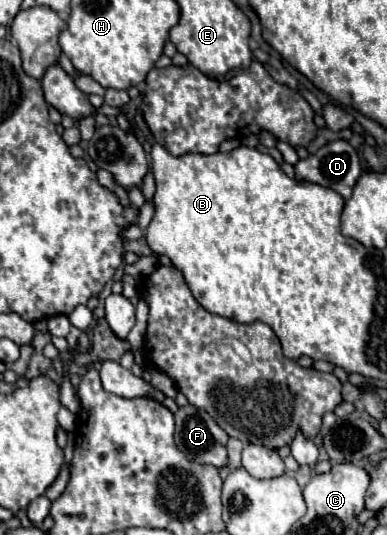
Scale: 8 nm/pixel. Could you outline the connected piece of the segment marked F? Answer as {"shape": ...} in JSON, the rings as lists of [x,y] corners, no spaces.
{"shape":[[[191,404],[179,408],[179,412],[175,414],[175,444],[177,448],[191,460],[191,462],[197,462],[201,466],[215,466],[217,470],[219,468],[225,468],[229,462],[227,462],[227,434],[217,426],[217,422],[205,412],[205,410],[199,410]]]}

